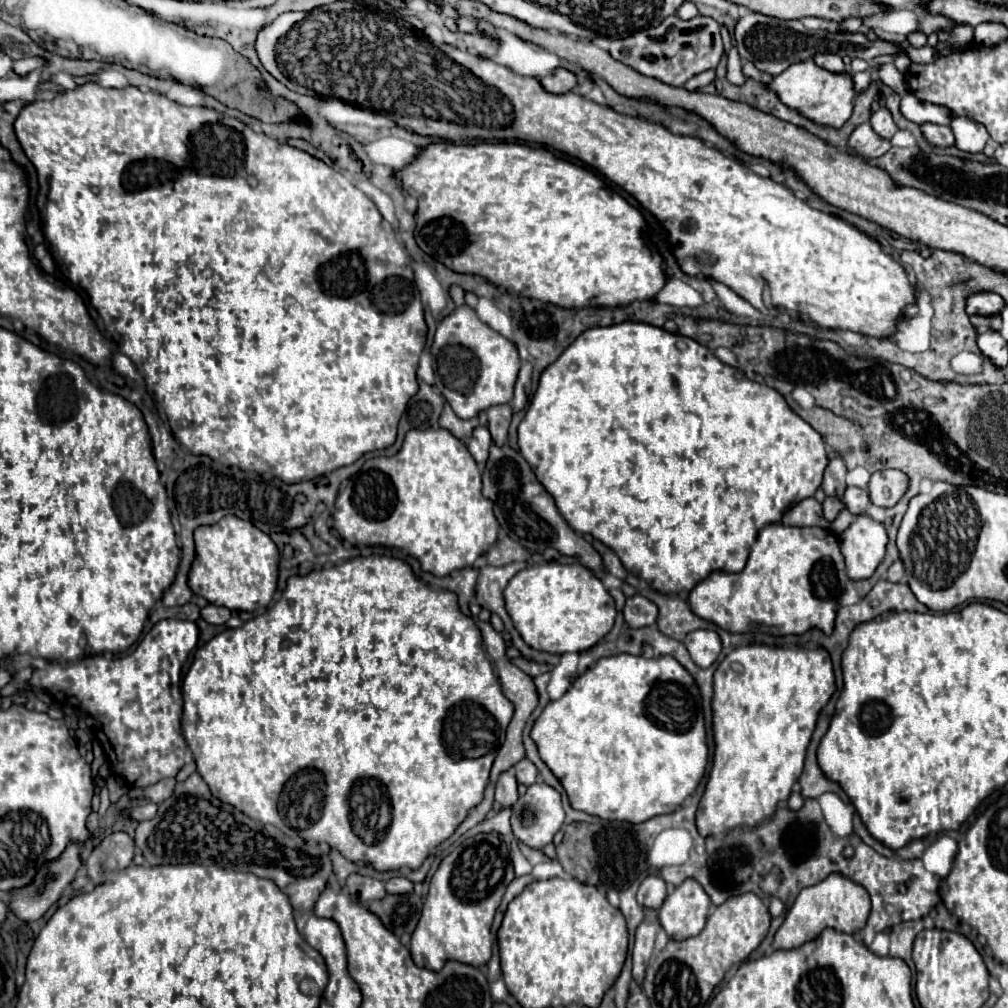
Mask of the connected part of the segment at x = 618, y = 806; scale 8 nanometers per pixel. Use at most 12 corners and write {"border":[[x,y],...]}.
{"border":[[673,656],[601,658],[531,730],[575,810],[673,812],[709,760]]}

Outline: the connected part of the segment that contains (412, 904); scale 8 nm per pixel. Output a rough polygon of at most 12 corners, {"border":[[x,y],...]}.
{"border":[[387,894],[367,908],[395,936],[415,930],[423,900]]}

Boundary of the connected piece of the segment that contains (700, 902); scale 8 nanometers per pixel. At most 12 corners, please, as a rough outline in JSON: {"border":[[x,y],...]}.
{"border":[[687,878],[665,898],[659,922],[669,938],[703,930],[709,894]]}

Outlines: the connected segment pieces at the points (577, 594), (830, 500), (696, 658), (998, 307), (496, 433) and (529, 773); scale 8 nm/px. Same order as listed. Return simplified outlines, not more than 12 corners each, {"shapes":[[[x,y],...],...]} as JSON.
{"shapes":[[[581,564],[527,566],[503,596],[521,638],[589,650],[615,602]],[[827,496],[823,502],[823,518],[835,520],[843,502]],[[693,630],[685,636],[693,662],[709,668],[721,652],[713,630]],[[973,292],[967,296],[969,316],[991,316],[1003,310],[1003,300],[995,292]],[[511,404],[487,410],[489,432],[497,446],[507,442]],[[529,758],[513,766],[519,784],[531,786],[537,768]]]}

